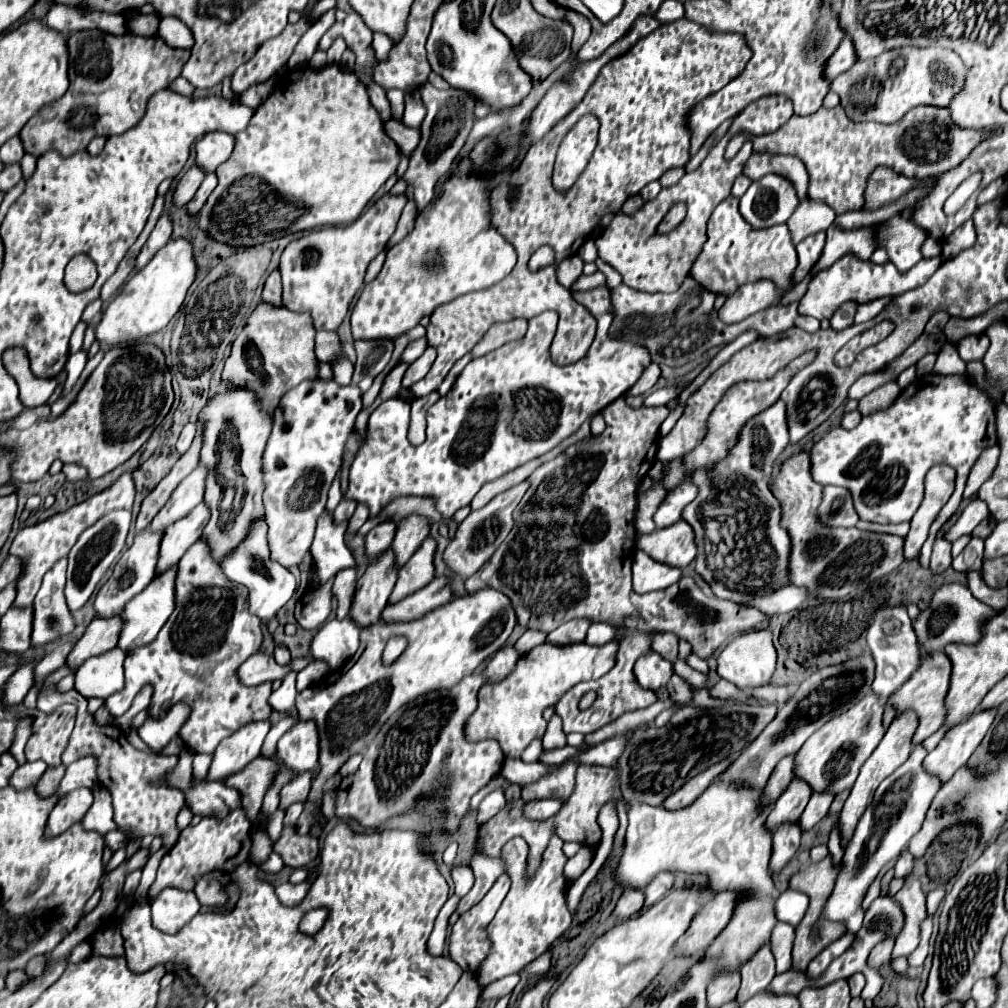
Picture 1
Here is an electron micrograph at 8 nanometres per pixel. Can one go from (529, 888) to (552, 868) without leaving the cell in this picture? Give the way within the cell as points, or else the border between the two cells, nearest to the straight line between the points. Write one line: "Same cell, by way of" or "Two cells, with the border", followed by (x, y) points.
Same cell, by way of (539, 877)

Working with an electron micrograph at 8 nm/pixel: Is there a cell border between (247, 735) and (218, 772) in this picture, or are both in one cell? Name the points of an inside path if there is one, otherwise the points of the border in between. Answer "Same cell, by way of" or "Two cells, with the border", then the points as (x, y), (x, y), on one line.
Same cell, by way of (236, 755)

